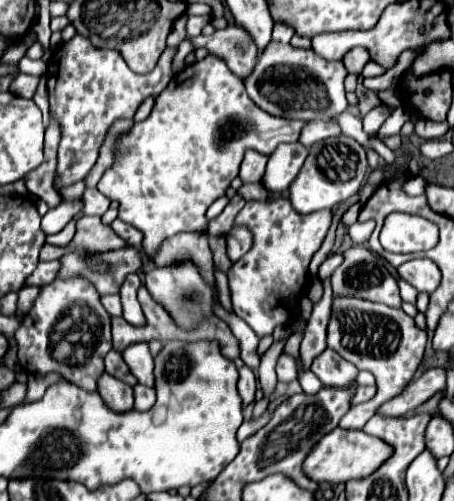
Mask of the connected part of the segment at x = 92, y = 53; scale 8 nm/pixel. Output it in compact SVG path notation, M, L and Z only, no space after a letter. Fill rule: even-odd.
M79 33L72 40L60 44L60 48L52 54L52 60L48 62L50 114L60 126L58 168L54 178L54 190L58 190L58 194L62 188L72 186L88 176L88 170L92 170L92 166L96 164L100 146L112 122L120 118L132 118L138 104L142 104L148 96L160 94L168 86L168 82L172 80L170 64L176 51L177 48L167 47L150 74L134 74L126 66L124 58L120 58L118 50L96 48L88 38Z

